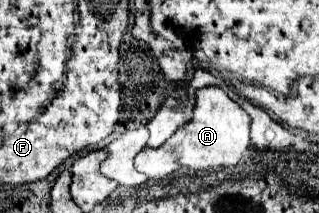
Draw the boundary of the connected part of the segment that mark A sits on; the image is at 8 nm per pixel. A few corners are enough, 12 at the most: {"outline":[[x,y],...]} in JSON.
{"outline":[[219,87],[199,89],[193,119],[135,167],[163,179],[179,167],[235,167],[249,115]]}

